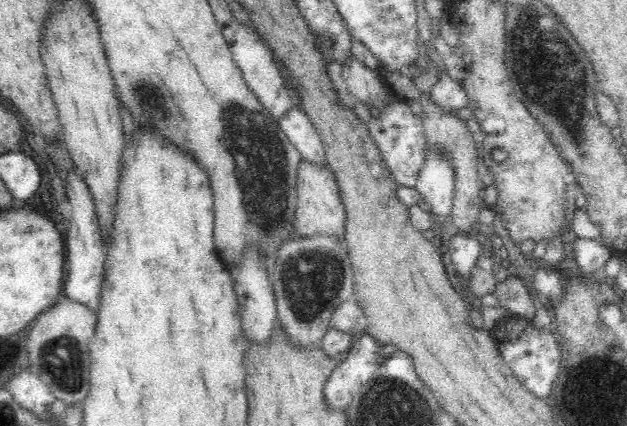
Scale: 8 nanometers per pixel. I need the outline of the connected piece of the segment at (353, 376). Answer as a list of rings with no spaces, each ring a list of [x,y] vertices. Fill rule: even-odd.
[[[366,333],[357,337],[348,351],[347,358],[333,369],[323,388],[325,403],[331,409],[345,410],[382,359],[380,343]]]

